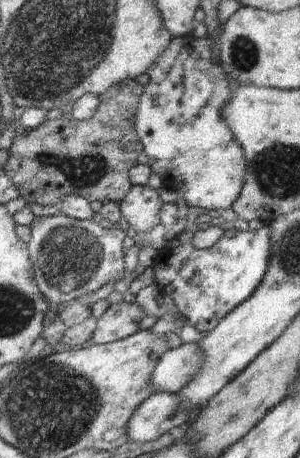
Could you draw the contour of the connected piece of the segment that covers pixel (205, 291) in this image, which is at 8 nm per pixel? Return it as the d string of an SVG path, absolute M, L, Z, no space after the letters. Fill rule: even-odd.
M269 225L256 231L226 230L224 237L210 249L196 249L192 243L194 236L195 233L188 230L180 234L169 245L164 246L158 252L151 270L154 271L155 283L159 286L160 293L172 299L181 317L188 324L207 334L216 329L231 314L231 311L242 305L246 299L250 299L263 282L264 275L267 275L271 267L272 251L274 250L272 230Z

